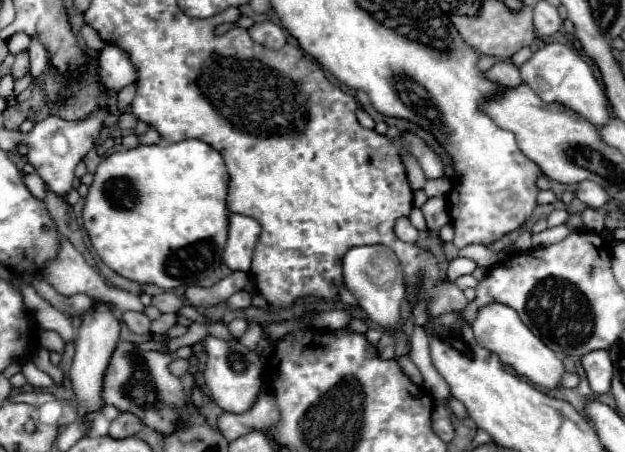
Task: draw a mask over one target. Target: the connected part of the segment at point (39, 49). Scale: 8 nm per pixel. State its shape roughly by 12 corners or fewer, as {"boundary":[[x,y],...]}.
{"boundary":[[30,40],[30,72],[38,78],[48,64],[46,46]]}

